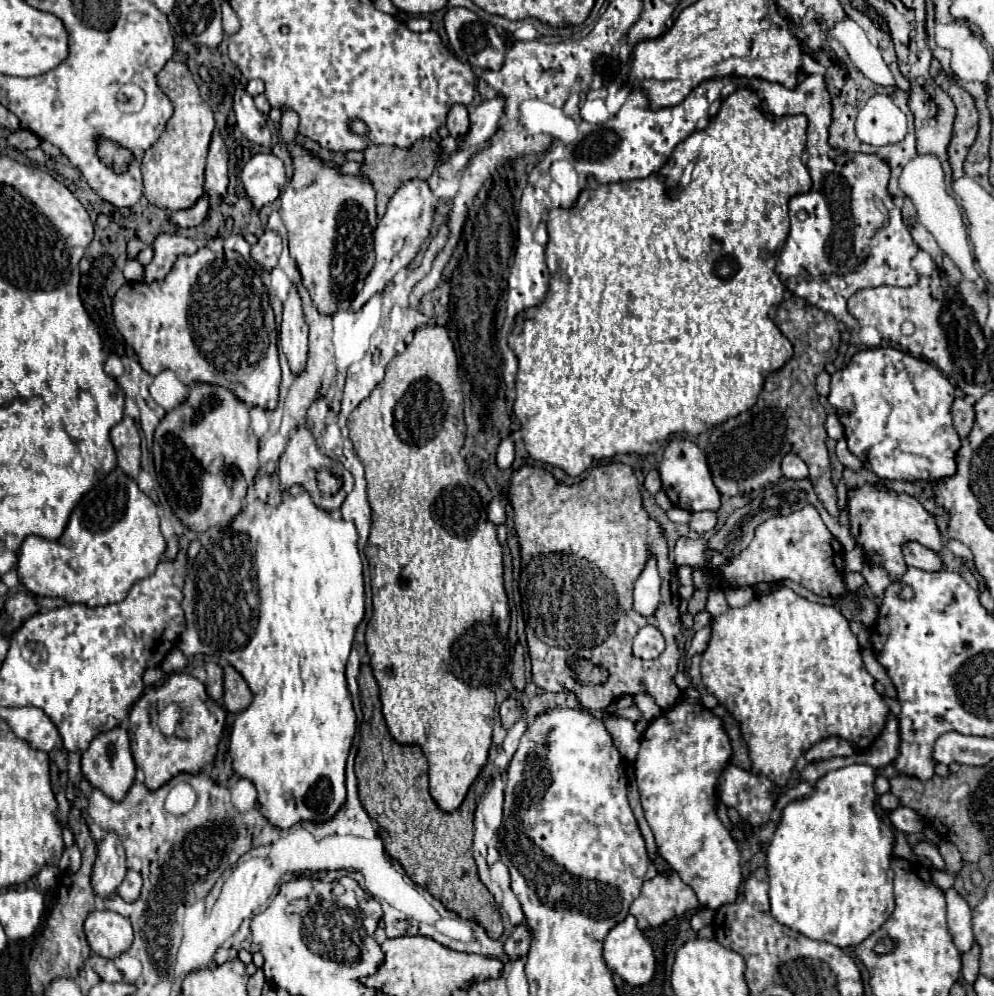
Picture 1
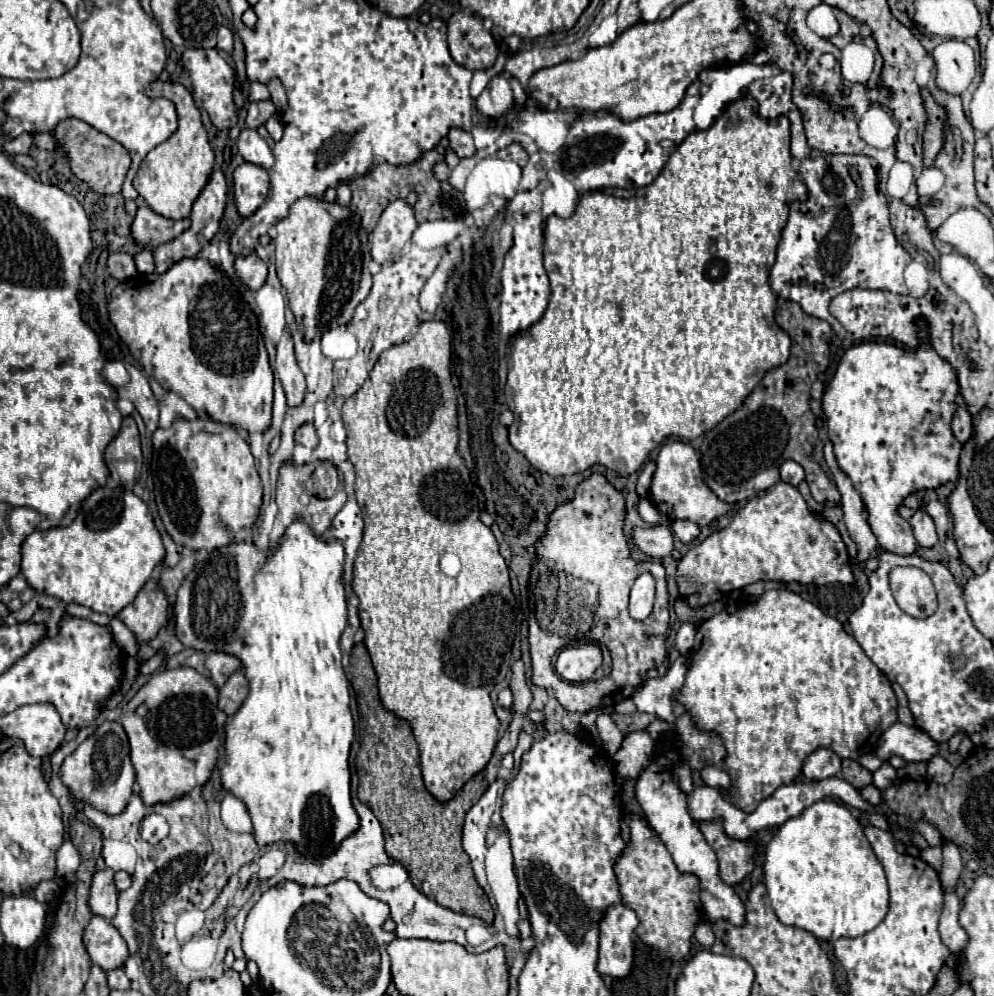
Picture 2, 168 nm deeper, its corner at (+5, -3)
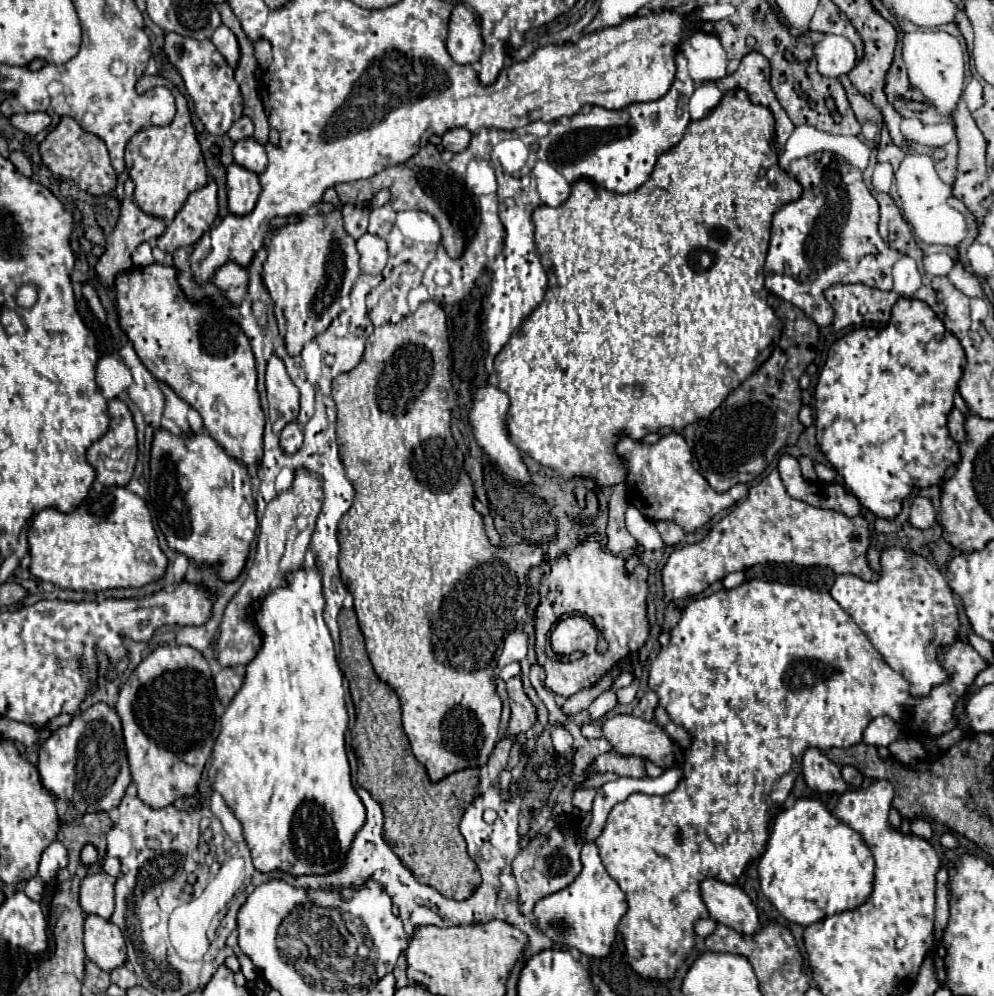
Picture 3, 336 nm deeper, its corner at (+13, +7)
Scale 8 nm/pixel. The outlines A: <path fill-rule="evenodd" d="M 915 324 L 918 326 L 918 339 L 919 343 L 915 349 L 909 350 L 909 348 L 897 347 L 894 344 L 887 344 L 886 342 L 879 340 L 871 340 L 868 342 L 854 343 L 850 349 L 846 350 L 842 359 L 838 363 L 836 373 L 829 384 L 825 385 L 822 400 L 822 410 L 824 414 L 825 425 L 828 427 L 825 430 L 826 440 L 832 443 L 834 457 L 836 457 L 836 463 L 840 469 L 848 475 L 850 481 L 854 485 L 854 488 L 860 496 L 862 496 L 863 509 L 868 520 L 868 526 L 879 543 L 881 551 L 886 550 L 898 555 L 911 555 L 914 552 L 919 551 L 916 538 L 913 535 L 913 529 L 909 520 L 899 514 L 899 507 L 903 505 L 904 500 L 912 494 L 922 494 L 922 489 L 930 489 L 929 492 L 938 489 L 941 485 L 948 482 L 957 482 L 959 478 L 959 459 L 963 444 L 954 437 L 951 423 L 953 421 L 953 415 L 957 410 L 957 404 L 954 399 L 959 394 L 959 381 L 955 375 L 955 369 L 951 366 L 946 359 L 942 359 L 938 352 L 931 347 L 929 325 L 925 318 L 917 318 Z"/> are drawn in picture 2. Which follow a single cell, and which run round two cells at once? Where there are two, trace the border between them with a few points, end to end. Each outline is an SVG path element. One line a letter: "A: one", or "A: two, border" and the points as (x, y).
A: one

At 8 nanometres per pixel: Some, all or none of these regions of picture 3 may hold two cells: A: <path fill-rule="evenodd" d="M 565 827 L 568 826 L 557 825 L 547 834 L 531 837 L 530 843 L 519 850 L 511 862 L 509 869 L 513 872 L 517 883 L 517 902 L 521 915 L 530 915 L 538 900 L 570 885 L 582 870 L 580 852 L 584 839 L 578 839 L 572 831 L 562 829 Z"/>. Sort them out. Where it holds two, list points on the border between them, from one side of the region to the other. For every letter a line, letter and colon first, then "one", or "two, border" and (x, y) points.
A: one

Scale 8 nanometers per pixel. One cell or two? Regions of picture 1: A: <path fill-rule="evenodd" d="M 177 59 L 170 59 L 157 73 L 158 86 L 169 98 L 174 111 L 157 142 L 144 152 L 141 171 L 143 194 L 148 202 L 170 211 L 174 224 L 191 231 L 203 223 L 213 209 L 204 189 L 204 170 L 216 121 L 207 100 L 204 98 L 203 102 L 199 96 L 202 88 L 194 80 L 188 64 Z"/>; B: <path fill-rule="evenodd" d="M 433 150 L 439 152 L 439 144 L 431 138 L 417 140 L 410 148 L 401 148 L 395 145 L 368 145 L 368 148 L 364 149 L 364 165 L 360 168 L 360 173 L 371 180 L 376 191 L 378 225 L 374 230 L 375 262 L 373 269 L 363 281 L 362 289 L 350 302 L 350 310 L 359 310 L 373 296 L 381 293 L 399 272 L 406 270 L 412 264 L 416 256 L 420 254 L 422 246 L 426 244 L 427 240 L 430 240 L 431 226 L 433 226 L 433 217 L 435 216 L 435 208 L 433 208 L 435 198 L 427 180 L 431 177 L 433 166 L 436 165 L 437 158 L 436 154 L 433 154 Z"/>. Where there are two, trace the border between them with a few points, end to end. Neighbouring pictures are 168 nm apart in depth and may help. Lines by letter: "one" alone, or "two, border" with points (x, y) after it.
A: two, border (204, 193), (188, 207), (170, 211)
B: two, border (426, 181), (418, 177), (405, 181), (392, 194), (383, 215), (378, 219)

